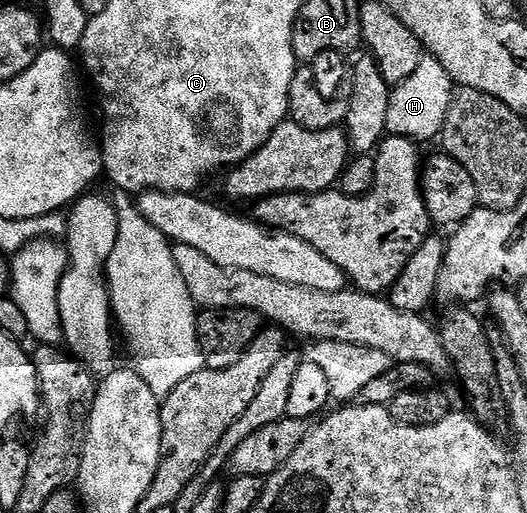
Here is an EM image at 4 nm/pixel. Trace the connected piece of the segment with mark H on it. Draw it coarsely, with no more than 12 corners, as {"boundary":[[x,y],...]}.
{"boundary":[[432,56],[393,86],[387,134],[439,136],[455,91]]}

